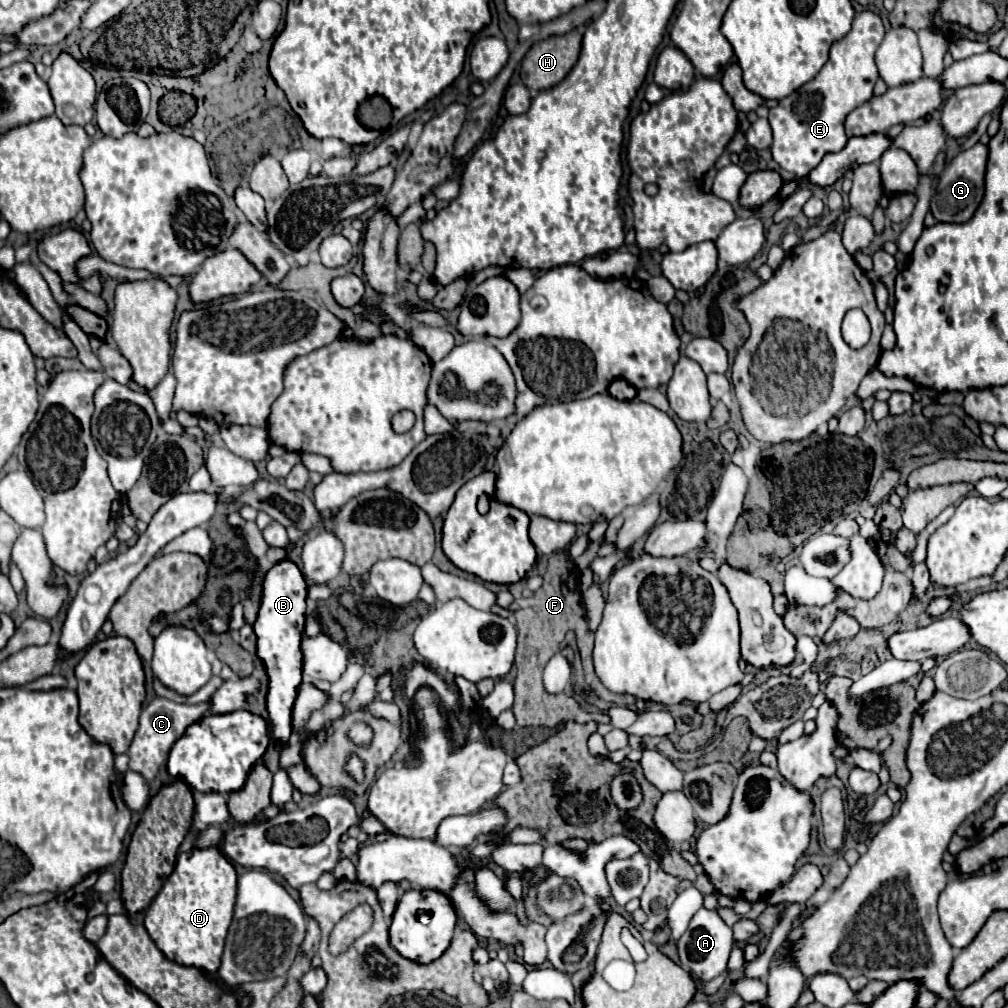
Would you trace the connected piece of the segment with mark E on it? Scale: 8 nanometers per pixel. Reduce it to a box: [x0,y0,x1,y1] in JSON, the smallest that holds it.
[768,10,884,180]

